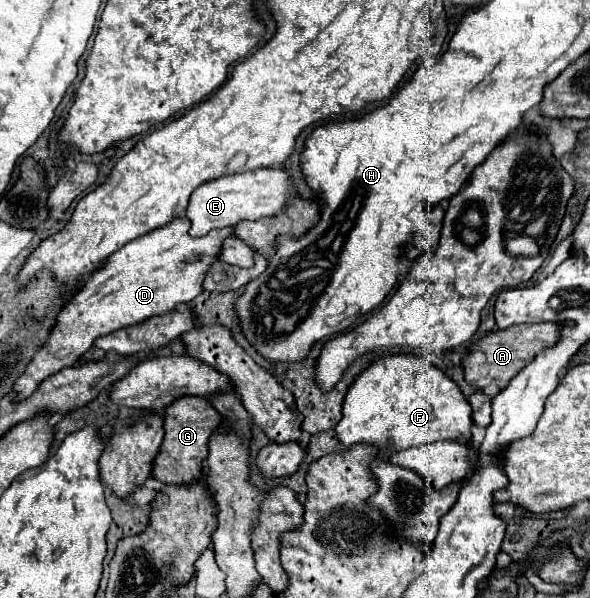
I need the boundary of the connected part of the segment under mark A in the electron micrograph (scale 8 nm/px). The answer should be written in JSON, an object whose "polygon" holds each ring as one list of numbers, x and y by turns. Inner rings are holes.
{"polygon":[[539,322,539,324,515,324,501,332,491,332,485,338,471,344,469,356,463,360,465,368,465,380,473,386,483,390,491,382,495,382,499,388,505,388,515,374,519,374,525,366,529,366,535,360,535,354,541,354,543,350,555,346,559,342,559,324,557,322]]}

